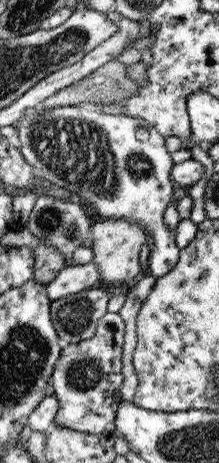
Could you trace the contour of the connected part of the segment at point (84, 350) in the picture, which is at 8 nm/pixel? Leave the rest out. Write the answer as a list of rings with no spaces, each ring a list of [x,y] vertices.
[[[106,312],[96,324],[95,332],[88,338],[80,340],[76,343],[66,343],[63,344],[61,350],[59,351],[59,356],[57,360],[54,362],[53,370],[51,371],[51,376],[49,383],[53,387],[53,396],[58,400],[58,409],[53,417],[53,425],[54,426],[64,426],[65,428],[70,428],[71,430],[77,430],[79,432],[86,432],[87,434],[97,434],[105,433],[109,431],[114,422],[114,416],[116,415],[116,408],[118,407],[119,393],[117,392],[117,388],[121,383],[121,344],[123,344],[123,321],[121,317],[117,314],[117,312]]]

